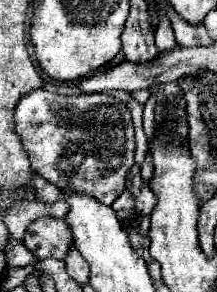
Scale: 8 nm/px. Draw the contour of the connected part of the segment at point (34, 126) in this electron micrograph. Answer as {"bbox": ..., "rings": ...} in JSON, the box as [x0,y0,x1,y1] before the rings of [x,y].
{"bbox":[16,90,134,206],"rings":[[[34,90],[16,106],[16,132],[36,174],[60,190],[90,194],[106,206],[112,206],[124,192],[126,174],[134,166],[134,126],[130,110],[114,96],[62,96]]]}

